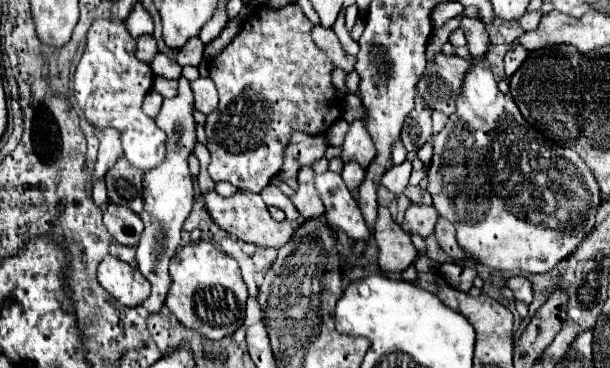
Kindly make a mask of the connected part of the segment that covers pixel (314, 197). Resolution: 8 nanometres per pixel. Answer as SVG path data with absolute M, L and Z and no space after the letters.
M304 166L304 168L298 172L298 184L300 184L300 186L298 186L294 198L290 198L304 220L320 218L320 216L324 214L324 204L320 202L320 196L318 196L318 192L316 192L316 188L314 188L312 176L314 176L312 168L310 168L310 166Z

